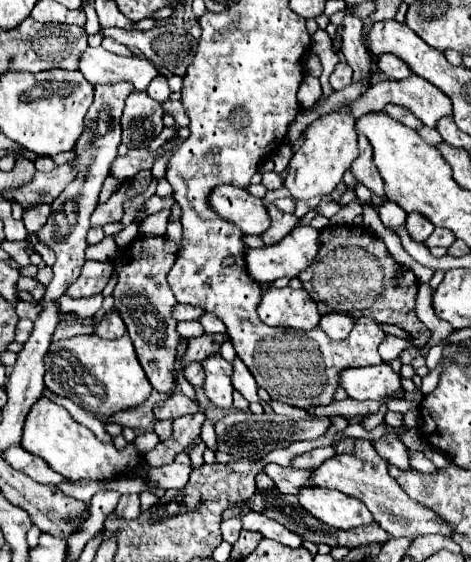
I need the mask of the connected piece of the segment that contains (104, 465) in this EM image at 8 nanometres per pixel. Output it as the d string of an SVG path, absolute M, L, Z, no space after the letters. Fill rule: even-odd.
M41 397L29 411L23 427L23 439L21 445L47 461L47 465L63 475L67 481L79 481L79 479L93 479L93 481L115 481L121 477L129 477L137 471L137 467L143 463L143 455L137 451L135 445L127 445L123 451L115 449L113 443L99 441L93 431L77 423L61 405L49 401L47 397Z

